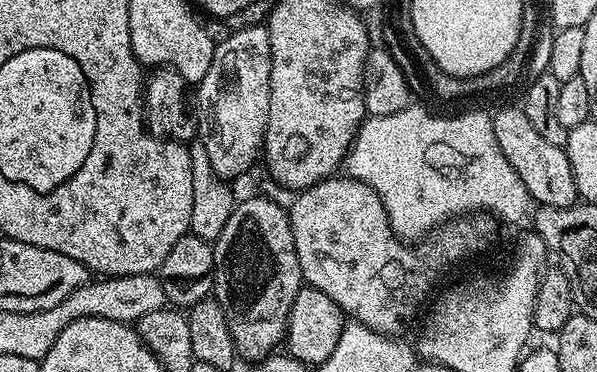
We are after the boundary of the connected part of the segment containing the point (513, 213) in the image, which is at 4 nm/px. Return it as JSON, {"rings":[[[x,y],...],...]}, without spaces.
{"rings":[[[418,103],[397,111],[397,115],[368,116],[359,126],[359,134],[347,152],[346,176],[377,191],[391,230],[396,237],[408,243],[418,242],[448,221],[476,211],[482,211],[500,222],[519,221],[526,215],[527,208],[529,213],[533,202],[517,171],[509,167],[509,159],[501,155],[501,147],[497,147],[497,137],[493,135],[491,119],[490,112],[482,113],[479,109],[463,113],[460,117],[438,117],[422,109]]]}

